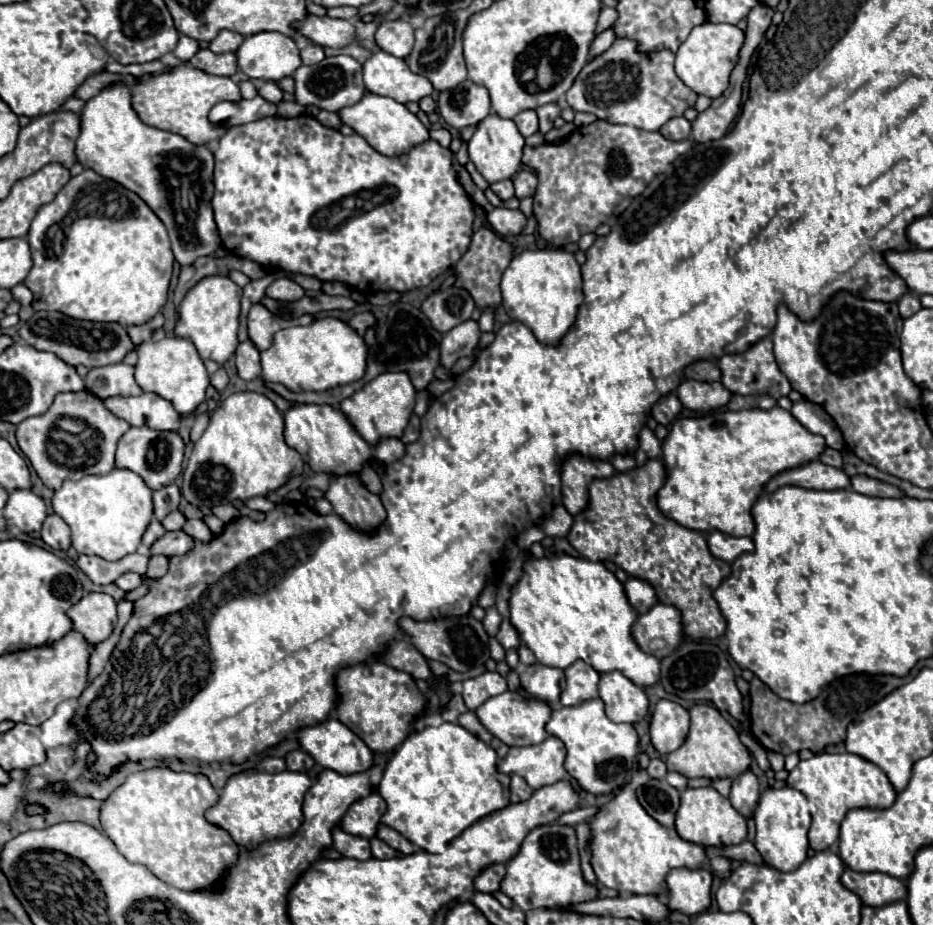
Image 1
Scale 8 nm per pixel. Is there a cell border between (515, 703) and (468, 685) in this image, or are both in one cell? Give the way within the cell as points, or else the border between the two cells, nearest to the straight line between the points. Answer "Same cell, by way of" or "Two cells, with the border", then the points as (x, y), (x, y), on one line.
Two cells, with the border (476, 711), (489, 698), (498, 696), (508, 690)

